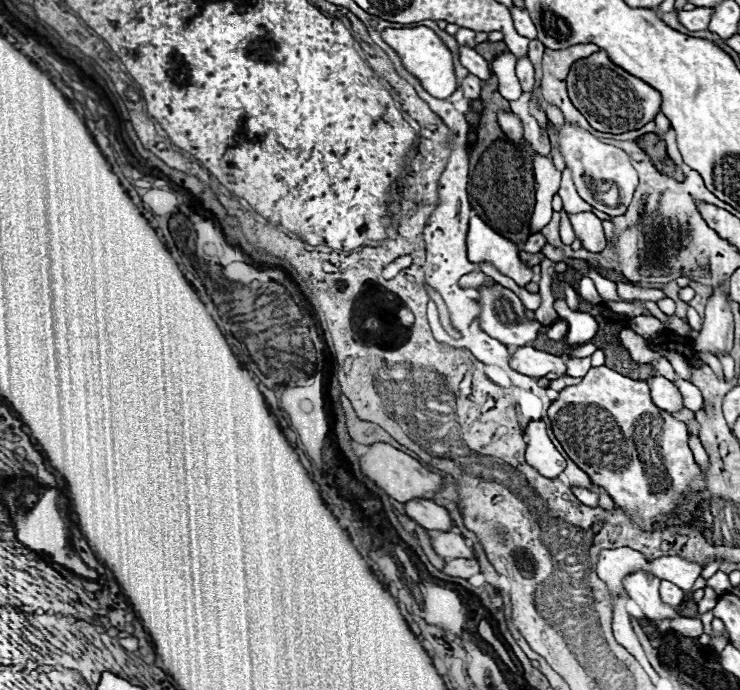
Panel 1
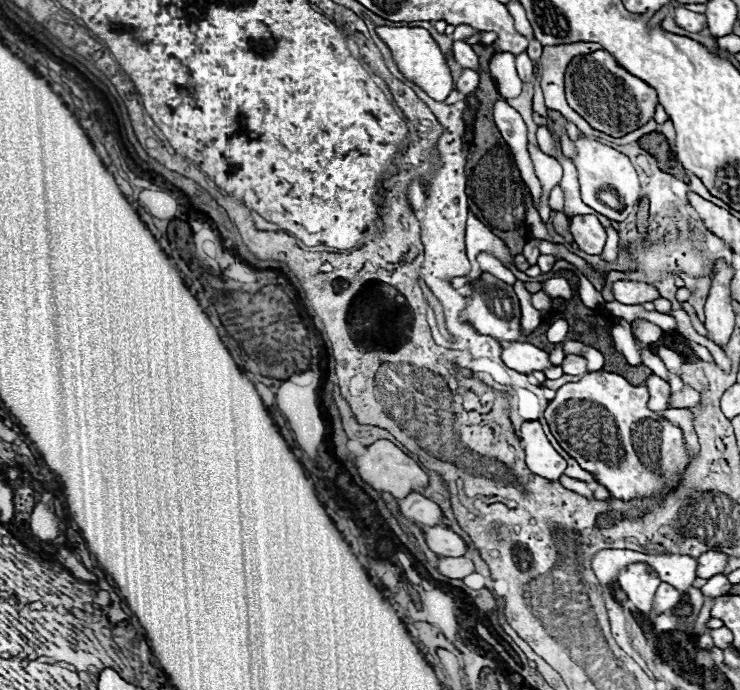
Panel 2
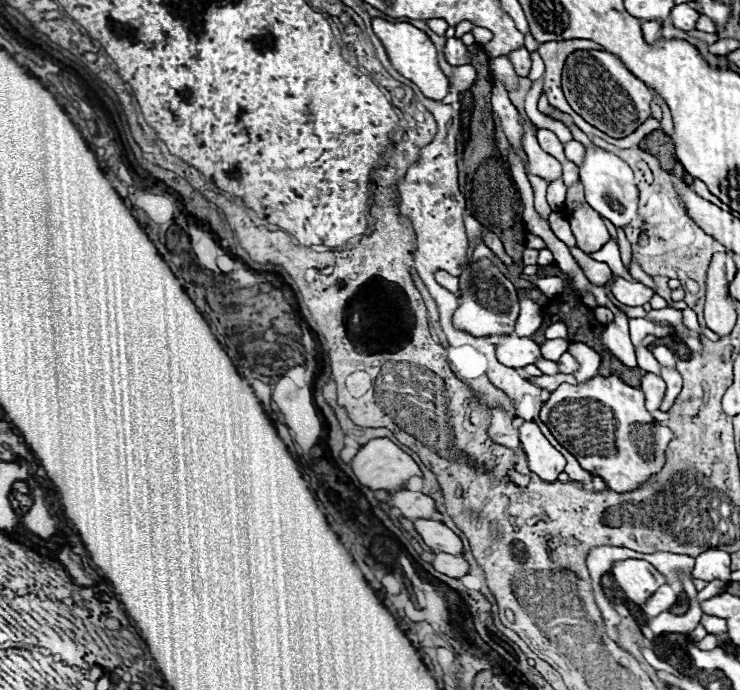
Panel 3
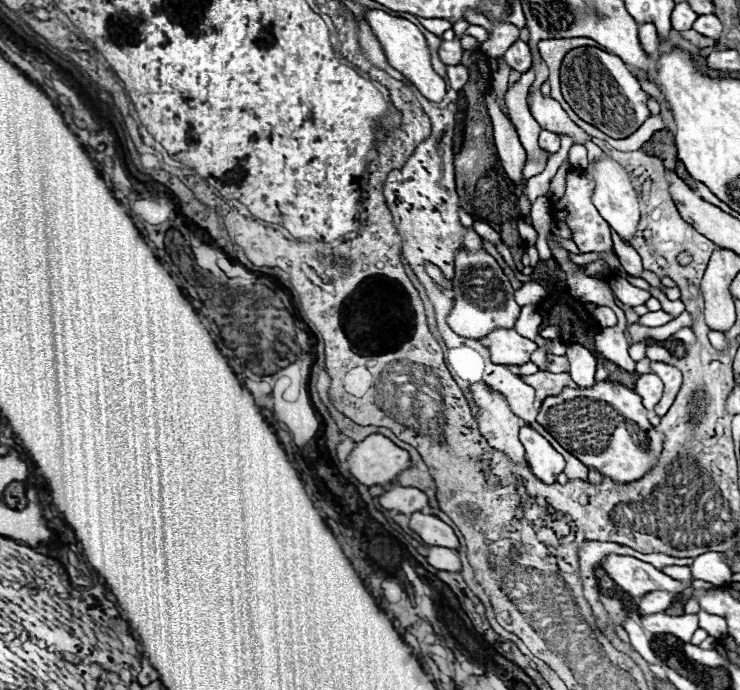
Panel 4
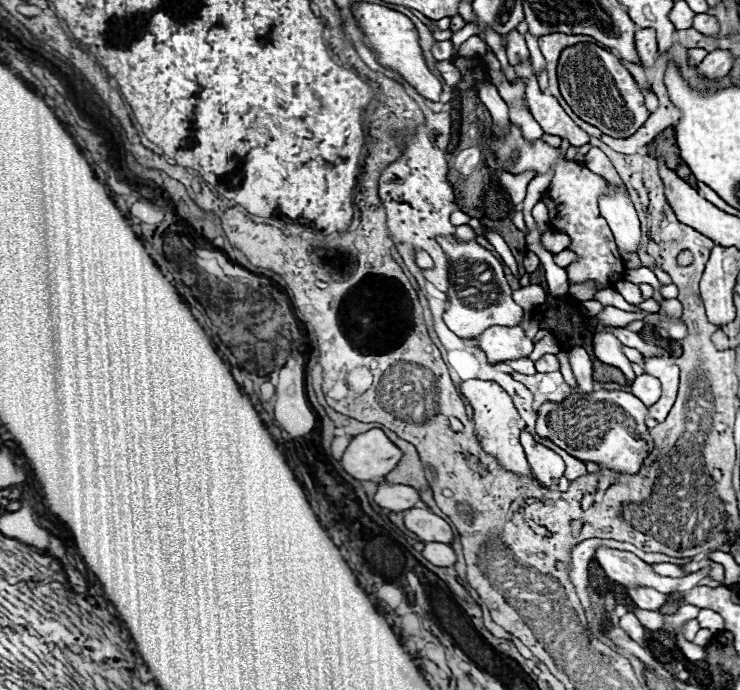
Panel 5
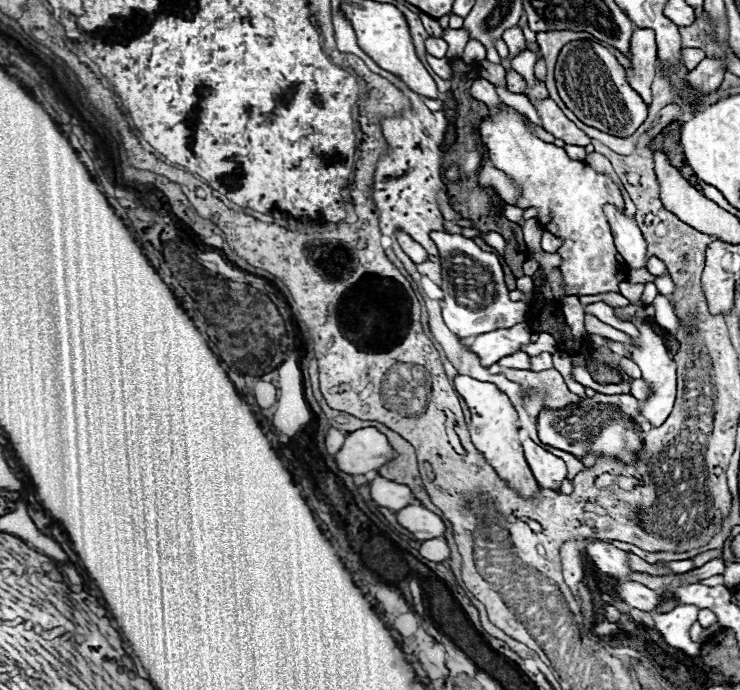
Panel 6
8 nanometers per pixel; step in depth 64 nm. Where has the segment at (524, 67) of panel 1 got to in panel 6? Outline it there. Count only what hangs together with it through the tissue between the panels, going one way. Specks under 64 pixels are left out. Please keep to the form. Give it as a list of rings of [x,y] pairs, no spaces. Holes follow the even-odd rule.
[[[512,26],[504,32],[502,40],[508,44],[510,48],[510,56],[516,56],[518,52],[522,52],[526,48],[526,40],[524,40],[524,34],[520,30],[520,26]]]

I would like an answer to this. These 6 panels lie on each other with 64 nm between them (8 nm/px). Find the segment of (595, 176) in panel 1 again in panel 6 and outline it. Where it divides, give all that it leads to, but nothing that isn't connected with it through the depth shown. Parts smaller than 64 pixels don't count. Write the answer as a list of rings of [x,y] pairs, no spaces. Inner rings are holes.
[[[606,206],[606,216],[608,216],[608,220],[612,220],[612,234],[616,240],[616,248],[622,254],[622,258],[626,260],[628,268],[630,270],[646,268],[648,244],[642,238],[642,232],[636,226],[636,222],[628,220],[624,210],[616,210],[612,206]]]

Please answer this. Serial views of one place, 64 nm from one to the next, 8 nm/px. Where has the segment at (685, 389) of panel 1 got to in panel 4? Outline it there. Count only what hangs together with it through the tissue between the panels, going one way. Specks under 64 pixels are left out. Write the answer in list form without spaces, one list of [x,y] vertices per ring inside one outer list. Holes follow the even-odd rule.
[[[652,362],[652,372],[656,376],[660,376],[660,380],[664,382],[664,394],[660,398],[660,402],[654,406],[654,412],[658,416],[664,416],[668,412],[668,408],[672,406],[678,390],[680,390],[680,384],[682,384],[682,374],[678,368],[670,366],[670,364],[664,364],[664,362]]]

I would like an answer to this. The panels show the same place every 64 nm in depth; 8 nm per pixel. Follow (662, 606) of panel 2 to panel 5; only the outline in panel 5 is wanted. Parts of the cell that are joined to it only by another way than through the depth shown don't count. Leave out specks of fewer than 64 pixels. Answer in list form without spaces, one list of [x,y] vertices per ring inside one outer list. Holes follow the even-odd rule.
[[[626,588],[626,594],[634,602],[636,608],[640,610],[660,610],[660,606],[666,602],[666,594],[654,590],[654,588]]]

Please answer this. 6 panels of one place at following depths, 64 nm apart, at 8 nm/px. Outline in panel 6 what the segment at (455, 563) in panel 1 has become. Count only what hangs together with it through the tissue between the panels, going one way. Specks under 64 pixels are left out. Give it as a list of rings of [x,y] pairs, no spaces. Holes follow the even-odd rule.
[[[432,538],[432,540],[420,542],[418,552],[420,552],[424,558],[432,560],[432,562],[444,562],[444,560],[450,558],[450,550],[448,550],[444,538]]]

